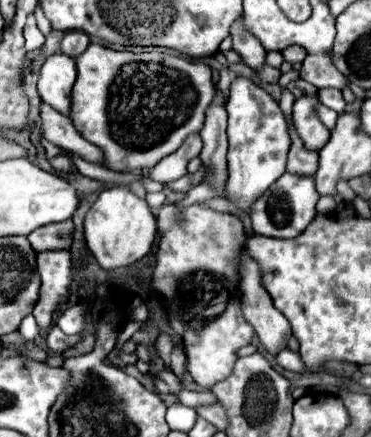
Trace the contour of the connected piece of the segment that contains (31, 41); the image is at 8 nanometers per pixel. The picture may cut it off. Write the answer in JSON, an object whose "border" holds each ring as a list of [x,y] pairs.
{"border":[[[29,16],[27,24],[25,24],[25,40],[27,40],[27,44],[25,44],[27,50],[35,50],[35,48],[43,46],[43,42],[45,42],[45,36],[39,32],[33,16]]]}

